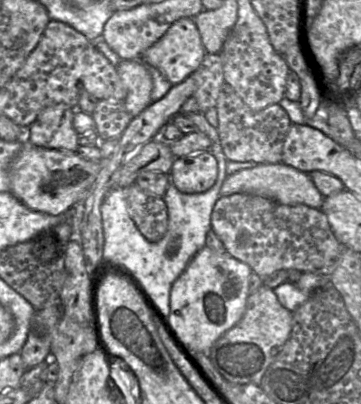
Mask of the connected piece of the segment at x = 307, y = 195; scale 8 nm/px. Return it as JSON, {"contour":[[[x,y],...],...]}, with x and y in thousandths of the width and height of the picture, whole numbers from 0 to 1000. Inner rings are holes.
{"contour":[[[781,401],[715,406],[704,416],[670,418],[629,433],[612,460],[609,485],[634,485],[654,478],[704,480],[787,507],[839,505],[870,517],[889,517],[900,490],[875,465],[853,428],[828,423]]]}

